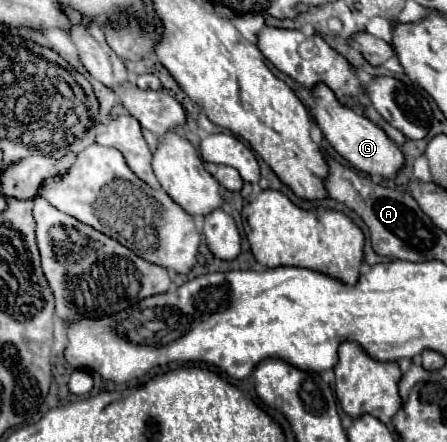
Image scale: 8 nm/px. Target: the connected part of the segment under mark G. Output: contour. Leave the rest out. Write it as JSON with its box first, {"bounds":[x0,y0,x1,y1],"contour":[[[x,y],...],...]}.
{"bounds":[312,84,404,178],"contour":[[[318,84],[314,88],[312,96],[316,100],[316,110],[312,112],[316,118],[316,124],[322,128],[324,136],[332,144],[332,148],[344,160],[348,160],[352,168],[356,168],[368,176],[382,176],[382,178],[396,178],[398,176],[398,172],[404,168],[404,154],[388,138],[388,134],[380,126],[372,124],[366,116],[360,116],[358,112],[338,104],[332,90],[322,84]]]}

